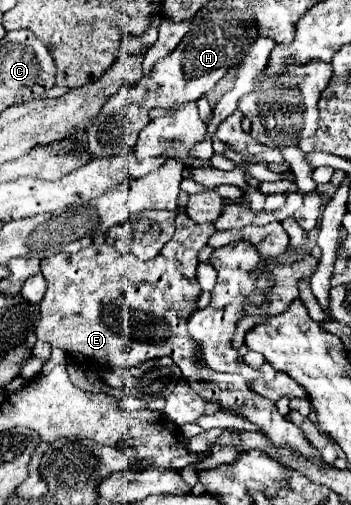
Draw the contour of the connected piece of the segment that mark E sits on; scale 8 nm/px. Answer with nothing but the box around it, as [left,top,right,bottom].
[36,212,320,458]

